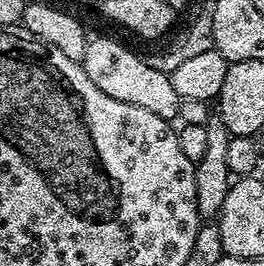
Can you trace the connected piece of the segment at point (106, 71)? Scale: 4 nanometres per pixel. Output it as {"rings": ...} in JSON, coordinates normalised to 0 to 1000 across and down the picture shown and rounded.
{"rings":[[[352,139],[333,162],[311,237],[326,286],[402,346],[402,361],[432,361],[432,376],[462,376],[477,391],[523,391],[523,406],[553,406],[583,421],[583,436],[652,451],[682,425],[682,365],[659,346],[659,316],[640,282],[598,271],[598,256],[568,256],[527,199],[515,207],[485,173],[436,158],[424,143]]]}

